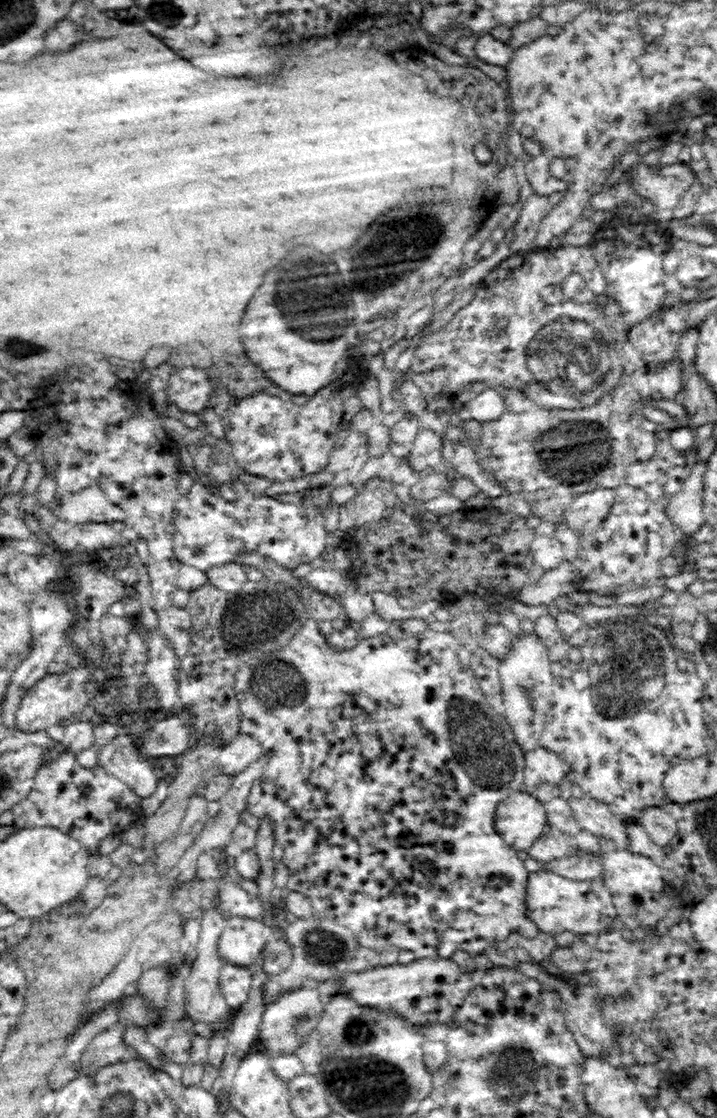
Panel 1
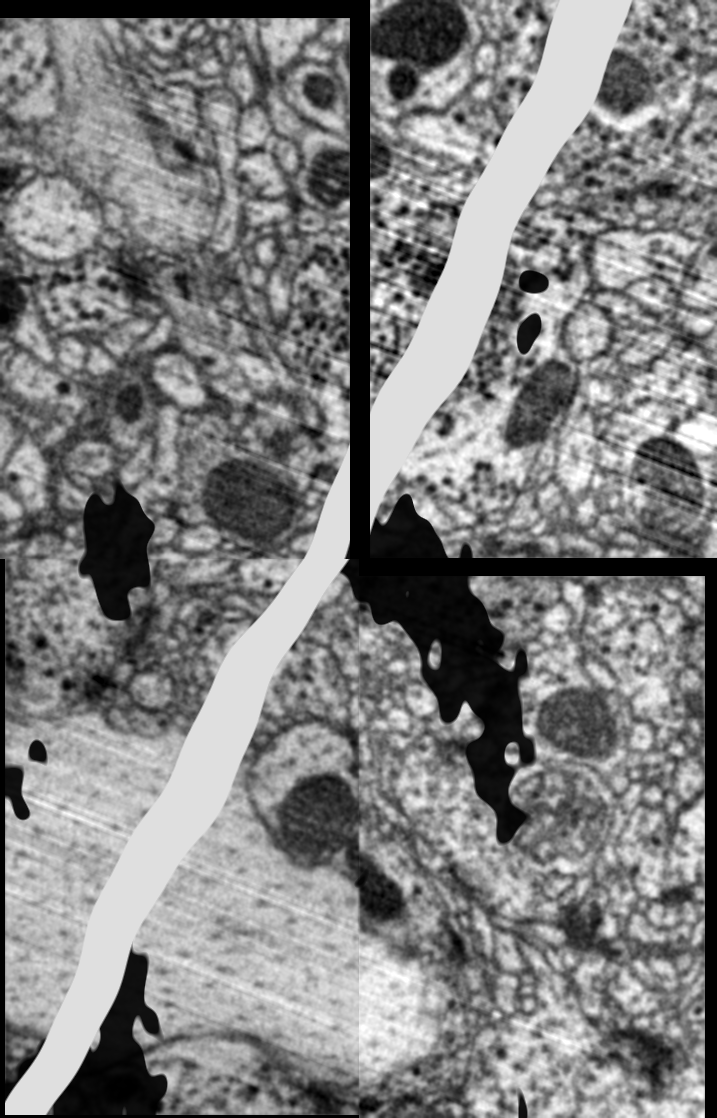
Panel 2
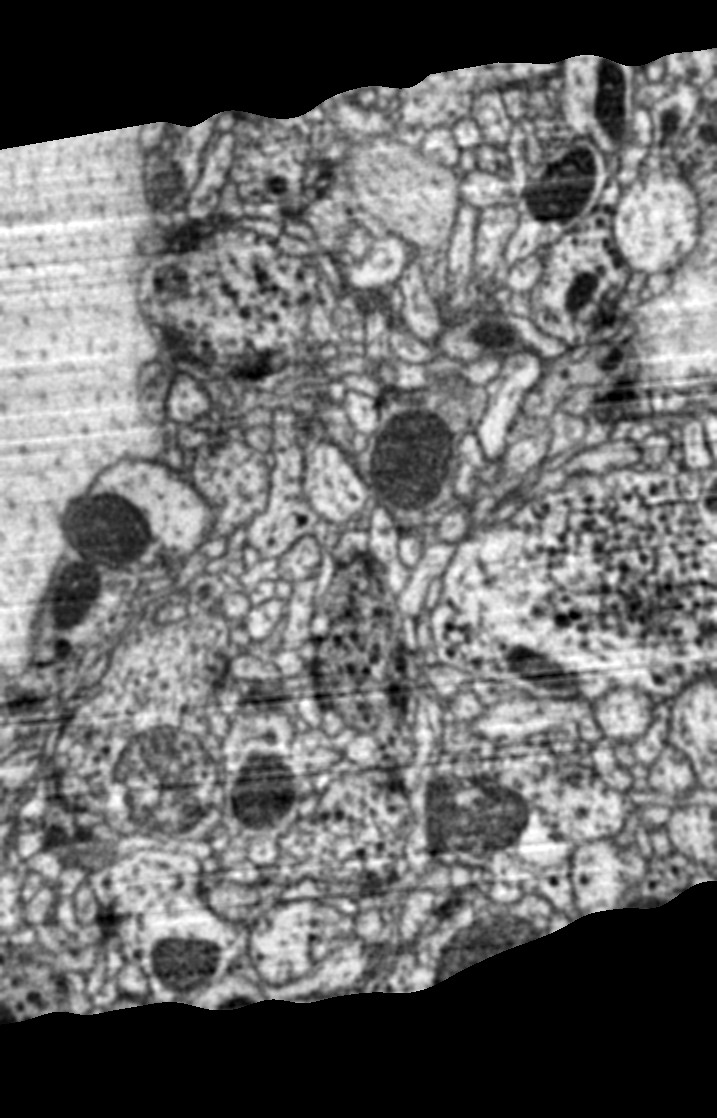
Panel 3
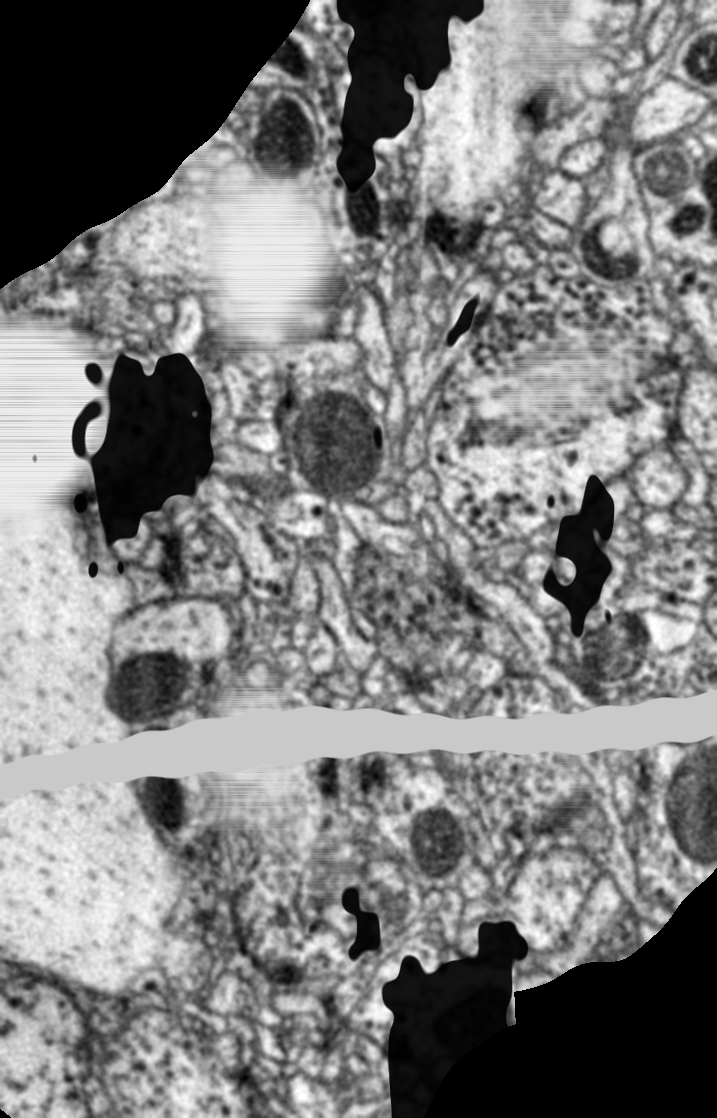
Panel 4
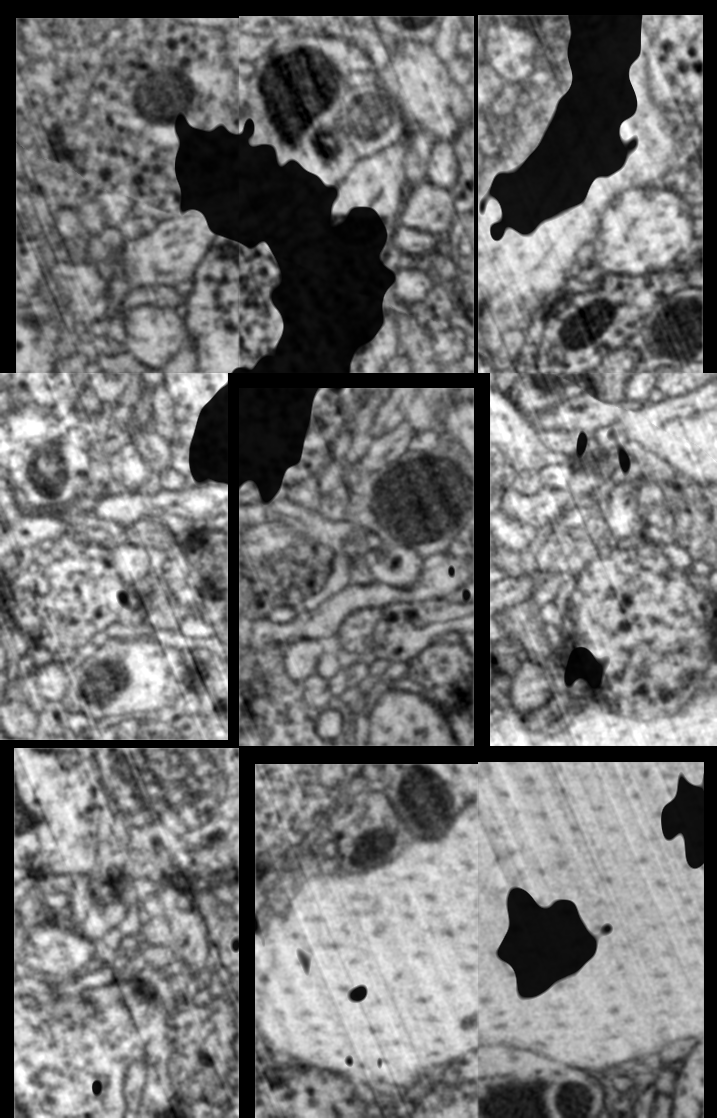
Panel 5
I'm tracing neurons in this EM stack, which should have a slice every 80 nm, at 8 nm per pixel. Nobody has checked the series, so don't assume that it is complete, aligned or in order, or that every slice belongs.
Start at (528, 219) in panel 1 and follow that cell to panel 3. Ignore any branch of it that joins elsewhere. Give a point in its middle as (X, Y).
(15, 772)

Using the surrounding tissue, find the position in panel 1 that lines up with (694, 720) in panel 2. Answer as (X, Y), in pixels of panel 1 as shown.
(693, 469)

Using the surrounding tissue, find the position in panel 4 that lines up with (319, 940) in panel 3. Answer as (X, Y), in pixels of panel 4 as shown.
(567, 889)

